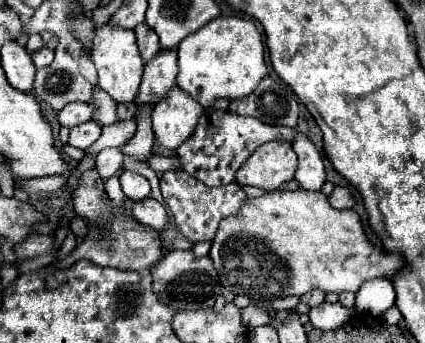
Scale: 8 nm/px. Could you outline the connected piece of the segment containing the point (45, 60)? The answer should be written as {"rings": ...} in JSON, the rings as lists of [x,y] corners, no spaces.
{"rings":[[[41,48],[41,50],[35,50],[33,52],[33,62],[37,68],[43,68],[43,66],[49,66],[53,62],[53,50],[49,48]]]}

